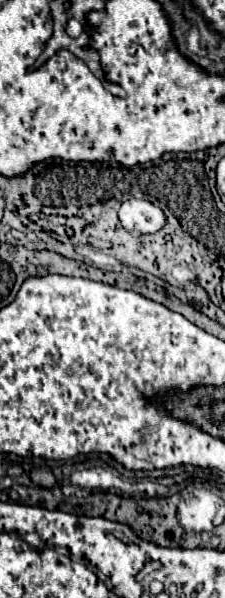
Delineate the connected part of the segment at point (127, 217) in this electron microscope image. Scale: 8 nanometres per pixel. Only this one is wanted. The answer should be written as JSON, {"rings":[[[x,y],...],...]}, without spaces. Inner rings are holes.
{"rings":[[[131,198],[121,204],[119,220],[121,220],[121,226],[129,232],[137,230],[141,234],[149,234],[165,226],[165,212],[153,202]]]}

